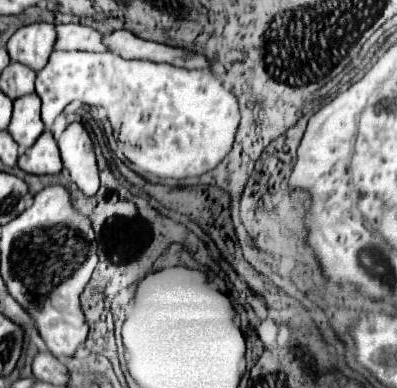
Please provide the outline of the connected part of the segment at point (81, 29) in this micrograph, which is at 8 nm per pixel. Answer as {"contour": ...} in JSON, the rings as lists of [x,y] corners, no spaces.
{"contour":[[[56,24],[54,50],[106,52],[102,44],[102,34],[84,24]]]}

